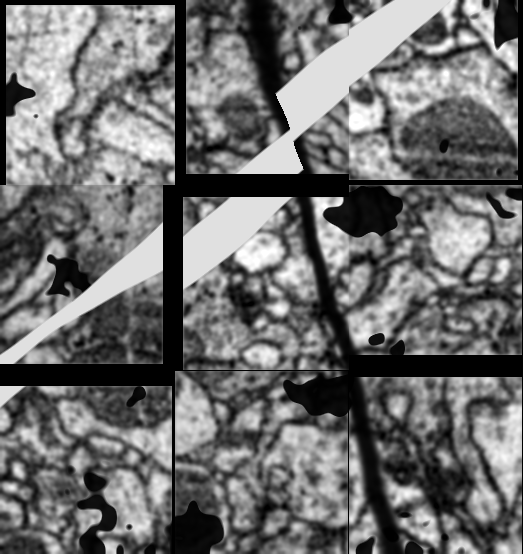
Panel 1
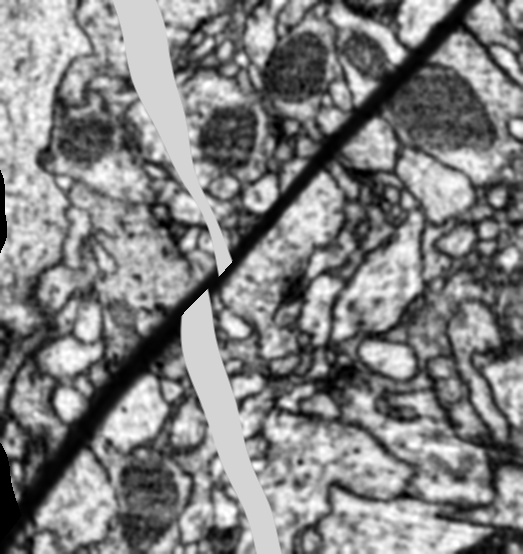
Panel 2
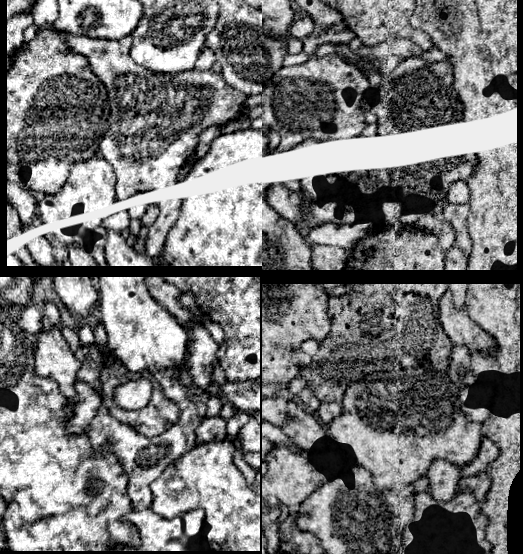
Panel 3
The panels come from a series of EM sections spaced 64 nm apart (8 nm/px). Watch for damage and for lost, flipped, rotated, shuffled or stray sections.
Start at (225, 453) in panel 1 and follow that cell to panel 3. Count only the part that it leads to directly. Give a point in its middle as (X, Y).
(301, 428)

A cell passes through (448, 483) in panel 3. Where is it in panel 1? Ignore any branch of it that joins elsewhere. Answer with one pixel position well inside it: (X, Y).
(106, 446)

